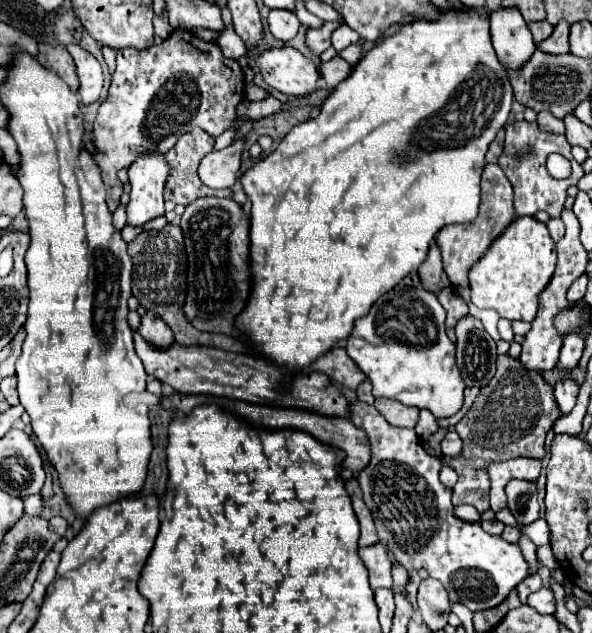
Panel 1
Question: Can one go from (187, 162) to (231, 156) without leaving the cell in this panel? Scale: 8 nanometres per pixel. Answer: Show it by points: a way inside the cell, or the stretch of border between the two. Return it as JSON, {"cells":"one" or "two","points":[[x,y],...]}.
{"cells":"two","points":[[214,149],[209,154],[205,154],[198,165],[199,178],[209,188],[231,189]]}

